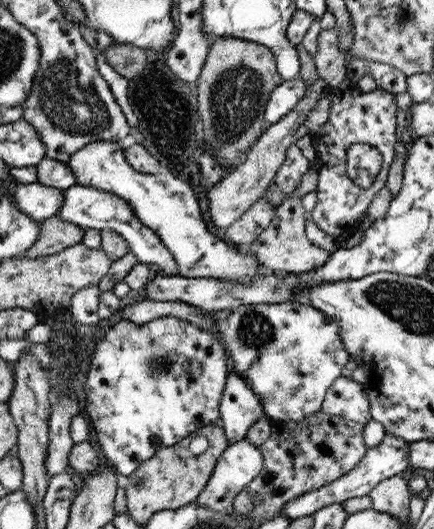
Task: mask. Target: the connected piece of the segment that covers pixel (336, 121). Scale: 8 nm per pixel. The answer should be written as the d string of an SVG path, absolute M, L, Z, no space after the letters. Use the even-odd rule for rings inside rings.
M347 76L342 80L337 87L330 87L331 107L329 108L328 120L319 128L319 131L312 134L312 143L315 150L318 152L318 159L321 160L321 168L317 172L318 185L316 189L317 202L312 211L311 220L327 234L331 236L339 236L345 230L357 230L359 222L368 211L368 206L371 204L373 197L385 187L388 180L389 166L395 160L395 148L399 144L397 142L398 123L397 123L397 108L398 104L395 102L395 93L380 89L363 92L358 84L349 80ZM353 143L367 143L375 146L381 157L383 157L383 164L381 170L377 174L377 178L369 188L359 188L353 184L353 180L349 178L349 174L345 171L347 168L347 148Z

